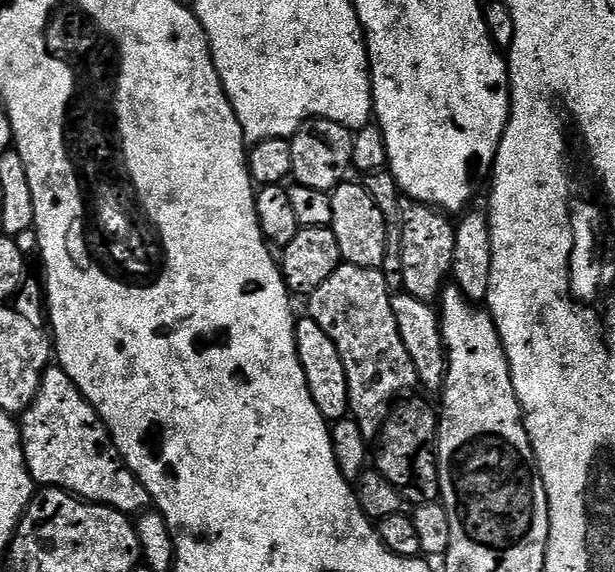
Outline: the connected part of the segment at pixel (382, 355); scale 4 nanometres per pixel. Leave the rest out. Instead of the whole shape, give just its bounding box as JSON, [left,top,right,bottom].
[308,262,419,438]

